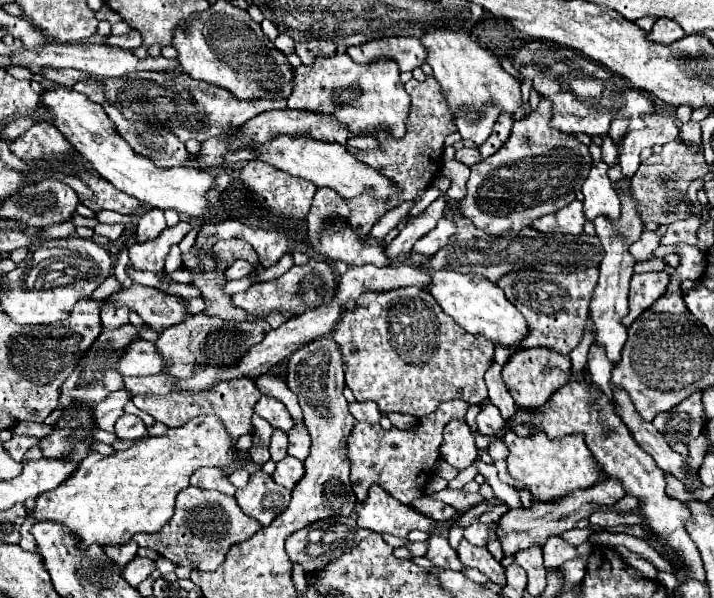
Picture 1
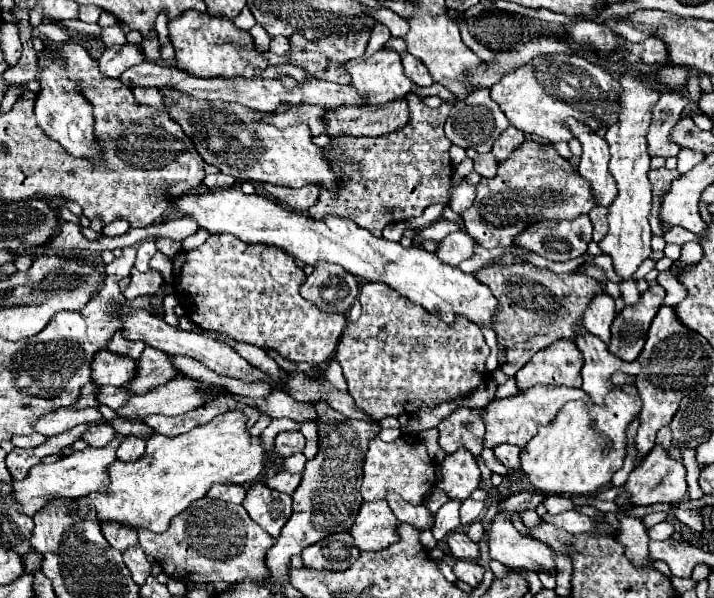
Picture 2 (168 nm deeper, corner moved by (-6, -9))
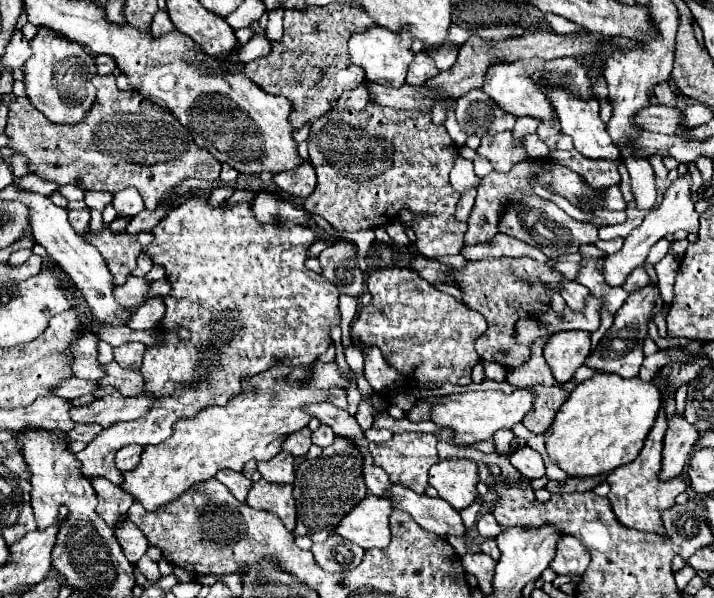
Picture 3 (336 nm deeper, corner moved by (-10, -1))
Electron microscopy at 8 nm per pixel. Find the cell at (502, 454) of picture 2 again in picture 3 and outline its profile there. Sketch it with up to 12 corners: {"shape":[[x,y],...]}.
{"shape":[[524,446],[510,464],[528,480],[546,474],[542,456]]}

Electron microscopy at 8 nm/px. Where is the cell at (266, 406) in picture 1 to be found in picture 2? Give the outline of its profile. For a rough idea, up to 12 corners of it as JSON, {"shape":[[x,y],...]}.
{"shape":[[280,432],[274,458],[286,458],[304,448],[302,432]]}

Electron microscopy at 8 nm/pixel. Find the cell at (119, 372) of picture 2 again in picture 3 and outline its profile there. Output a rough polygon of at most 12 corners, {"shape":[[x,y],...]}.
{"shape":[[92,332],[70,346],[76,378],[96,382],[98,338]]}

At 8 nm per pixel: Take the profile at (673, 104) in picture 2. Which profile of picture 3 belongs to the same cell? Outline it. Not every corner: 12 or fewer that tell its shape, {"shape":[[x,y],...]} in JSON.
{"shape":[[662,82],[656,98],[664,106],[676,106],[678,96],[670,82]]}

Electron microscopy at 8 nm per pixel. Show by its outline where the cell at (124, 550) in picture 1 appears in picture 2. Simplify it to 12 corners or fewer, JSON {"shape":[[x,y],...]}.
{"shape":[[124,526],[102,528],[108,544],[120,552],[138,546],[138,534]]}

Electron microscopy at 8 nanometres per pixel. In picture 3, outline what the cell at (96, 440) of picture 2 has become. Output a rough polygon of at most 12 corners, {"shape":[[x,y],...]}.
{"shape":[[76,426],[68,432],[68,440],[92,442],[100,426]]}

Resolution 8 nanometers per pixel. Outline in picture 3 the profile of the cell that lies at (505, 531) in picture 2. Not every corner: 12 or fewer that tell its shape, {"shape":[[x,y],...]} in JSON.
{"shape":[[574,536],[558,542],[550,568],[558,574],[584,574],[588,548]]}

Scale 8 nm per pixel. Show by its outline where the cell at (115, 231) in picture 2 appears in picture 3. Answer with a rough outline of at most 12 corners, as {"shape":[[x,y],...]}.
{"shape":[[136,188],[114,194],[116,212],[136,216],[144,202]]}

